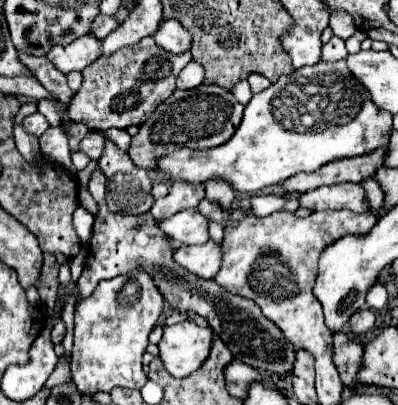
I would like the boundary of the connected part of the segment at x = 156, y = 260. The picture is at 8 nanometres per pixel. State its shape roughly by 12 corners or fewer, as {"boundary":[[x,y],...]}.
{"boundary":[[104,175],[80,299],[142,269],[164,301],[202,315],[234,359],[280,375],[296,347],[252,299],[174,263],[150,213],[108,209]]}

